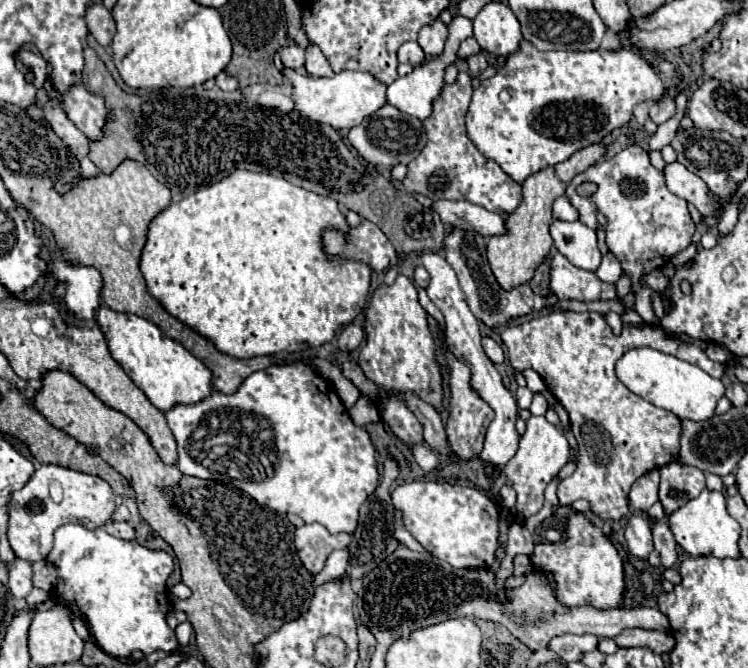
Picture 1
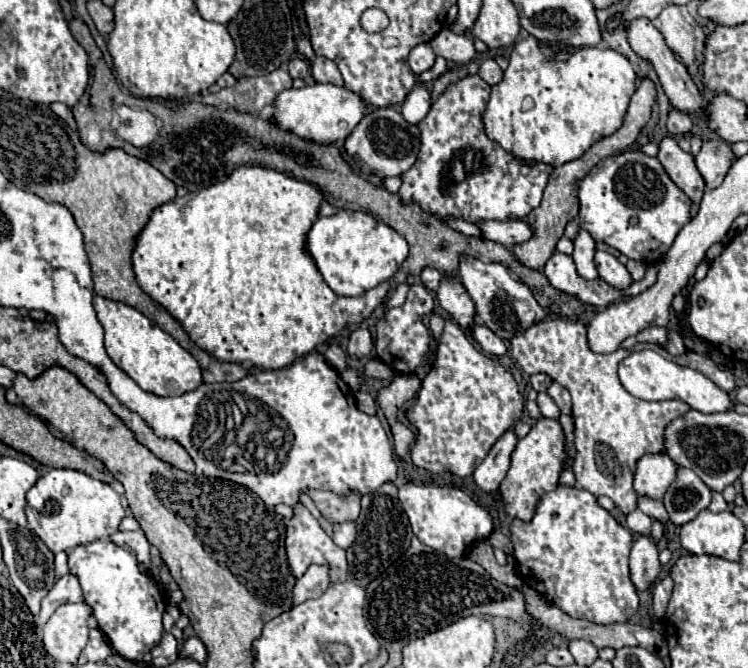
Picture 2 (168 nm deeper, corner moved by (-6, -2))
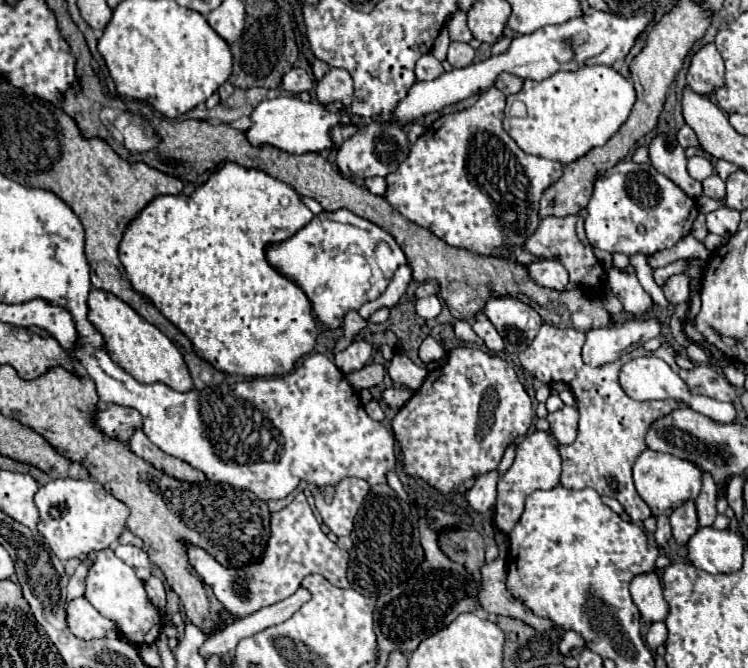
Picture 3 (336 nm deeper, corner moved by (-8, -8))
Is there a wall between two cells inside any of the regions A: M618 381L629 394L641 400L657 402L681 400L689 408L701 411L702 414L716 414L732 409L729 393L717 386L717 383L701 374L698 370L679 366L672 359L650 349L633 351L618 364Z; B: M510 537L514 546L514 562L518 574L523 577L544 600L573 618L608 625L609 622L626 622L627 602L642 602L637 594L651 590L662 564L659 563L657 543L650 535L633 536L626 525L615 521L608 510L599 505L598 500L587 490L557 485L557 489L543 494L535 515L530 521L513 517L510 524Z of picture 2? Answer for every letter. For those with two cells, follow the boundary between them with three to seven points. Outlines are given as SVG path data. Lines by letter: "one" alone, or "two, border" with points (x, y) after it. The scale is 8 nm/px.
A: one
B: two, border (633, 537), (628, 567), (630, 580), (638, 592)

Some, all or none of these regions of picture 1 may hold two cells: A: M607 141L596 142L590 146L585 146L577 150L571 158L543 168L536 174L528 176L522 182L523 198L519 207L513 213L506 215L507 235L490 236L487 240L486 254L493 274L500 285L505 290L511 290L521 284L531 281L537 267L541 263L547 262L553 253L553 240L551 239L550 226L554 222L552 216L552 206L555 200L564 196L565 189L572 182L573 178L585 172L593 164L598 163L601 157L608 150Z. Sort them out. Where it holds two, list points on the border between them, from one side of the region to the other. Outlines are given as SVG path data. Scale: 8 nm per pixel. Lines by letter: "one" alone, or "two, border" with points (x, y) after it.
A: one

